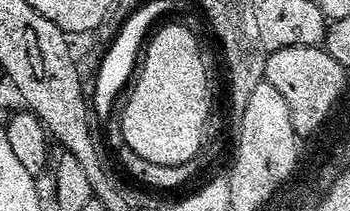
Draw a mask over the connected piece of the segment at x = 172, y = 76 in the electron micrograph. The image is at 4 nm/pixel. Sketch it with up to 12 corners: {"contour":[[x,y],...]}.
{"contour":[[181,23],[149,36],[118,128],[168,165],[200,152],[202,45]]}

